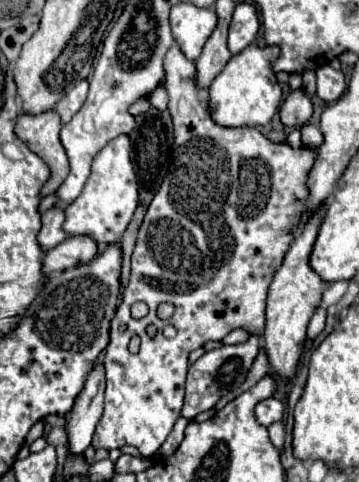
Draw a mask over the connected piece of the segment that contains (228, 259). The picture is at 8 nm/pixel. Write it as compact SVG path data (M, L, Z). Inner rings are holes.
M175 44L167 52L163 68L165 90L169 94L167 108L175 128L173 162L177 166L171 166L167 178L163 178L161 188L145 212L143 226L139 228L131 260L131 278L123 290L123 302L111 322L111 342L103 358L105 408L91 442L95 450L113 450L131 444L147 458L157 452L181 416L189 354L195 348L201 348L207 340L221 340L235 328L245 328L247 332L261 336L265 326L267 288L275 270L283 262L287 246L295 240L293 228L299 224L299 214L307 196L307 174L315 162L315 154L309 148L295 150L287 142L275 144L257 128L217 126L209 116L209 92L195 86L195 64L187 60ZM135 302L145 302L149 306L149 314L141 320L129 316L129 308ZM163 302L175 304L175 314L169 320L159 320L155 314L157 306ZM149 324L159 328L155 336L145 332ZM167 324L177 328L175 338L163 336ZM135 334L141 336L141 348L137 354L129 354L127 344Z

